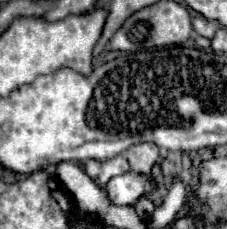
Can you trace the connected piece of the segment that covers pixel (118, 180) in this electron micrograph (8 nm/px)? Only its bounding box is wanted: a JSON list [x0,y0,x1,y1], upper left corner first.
[104,174,156,206]

